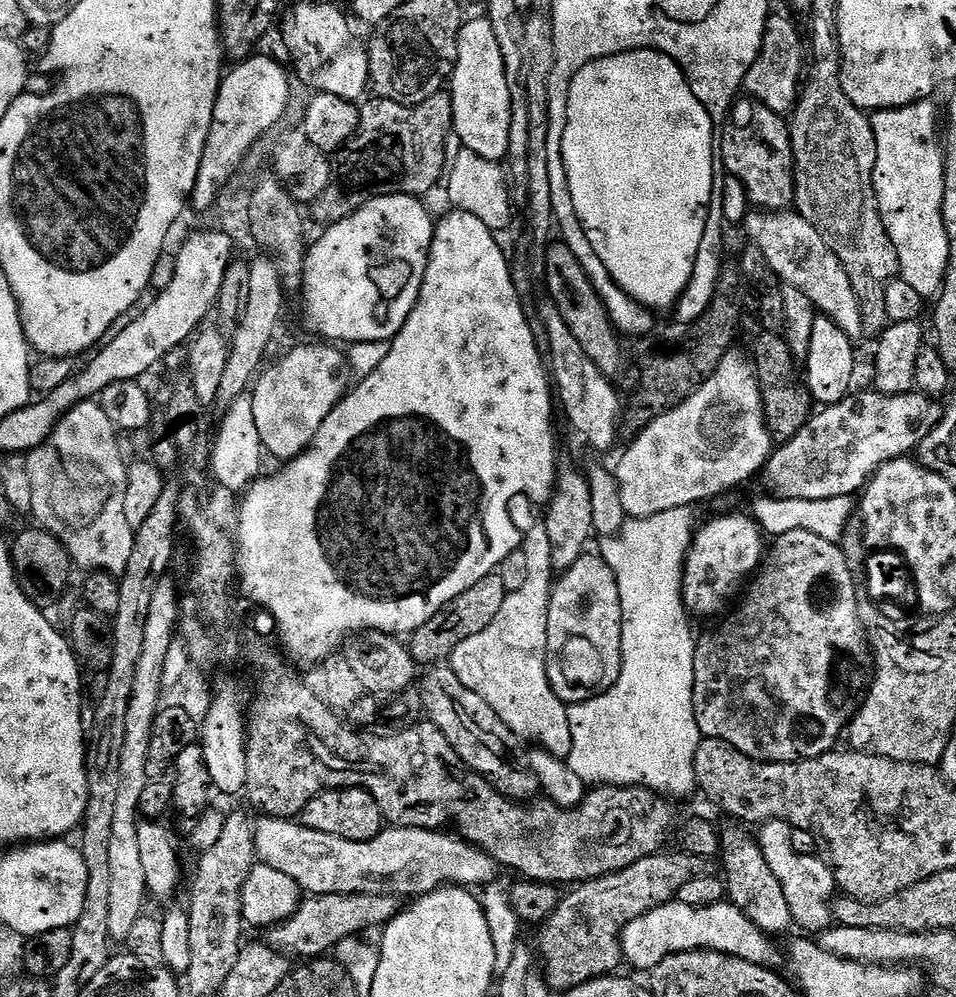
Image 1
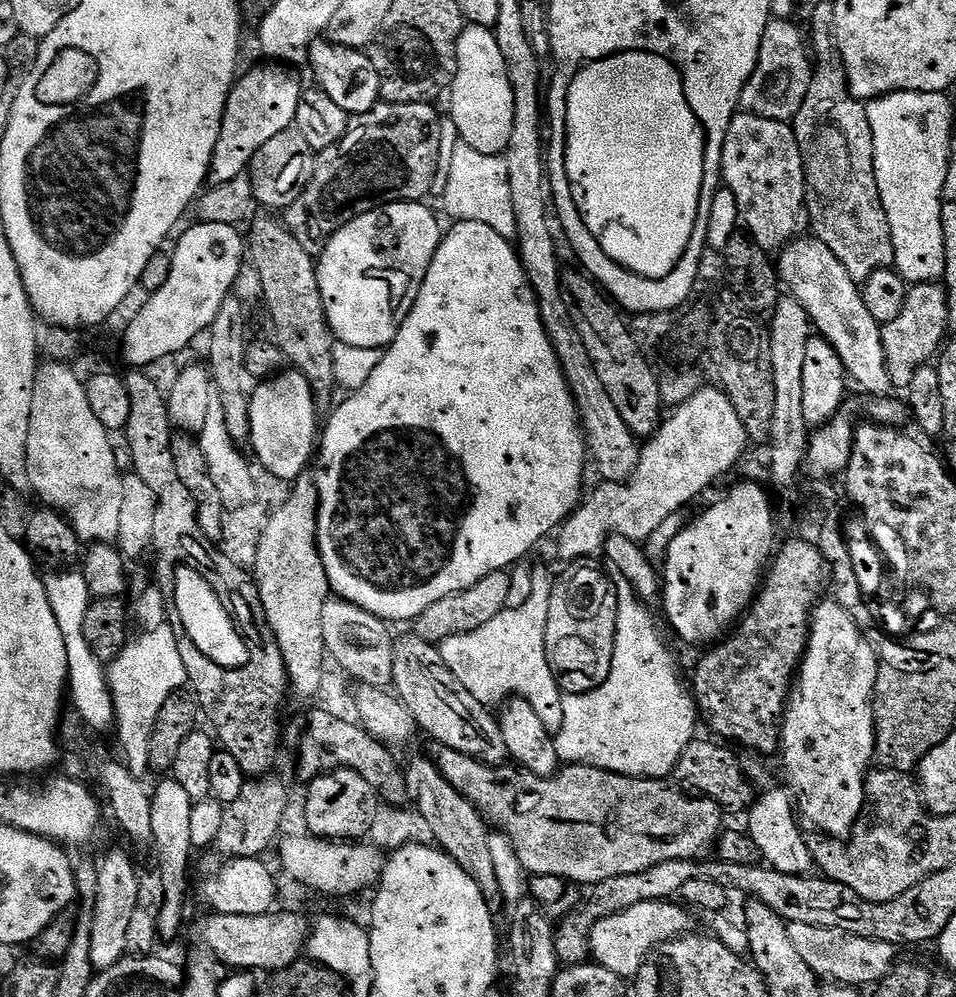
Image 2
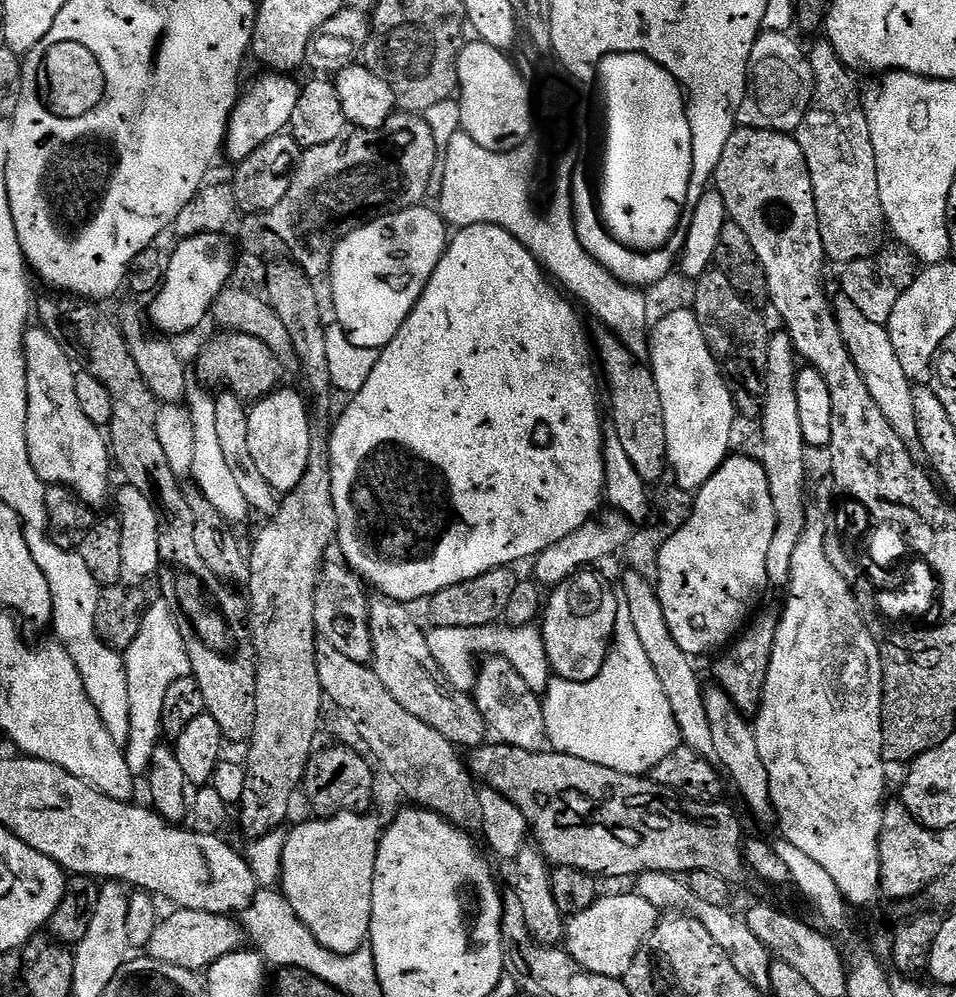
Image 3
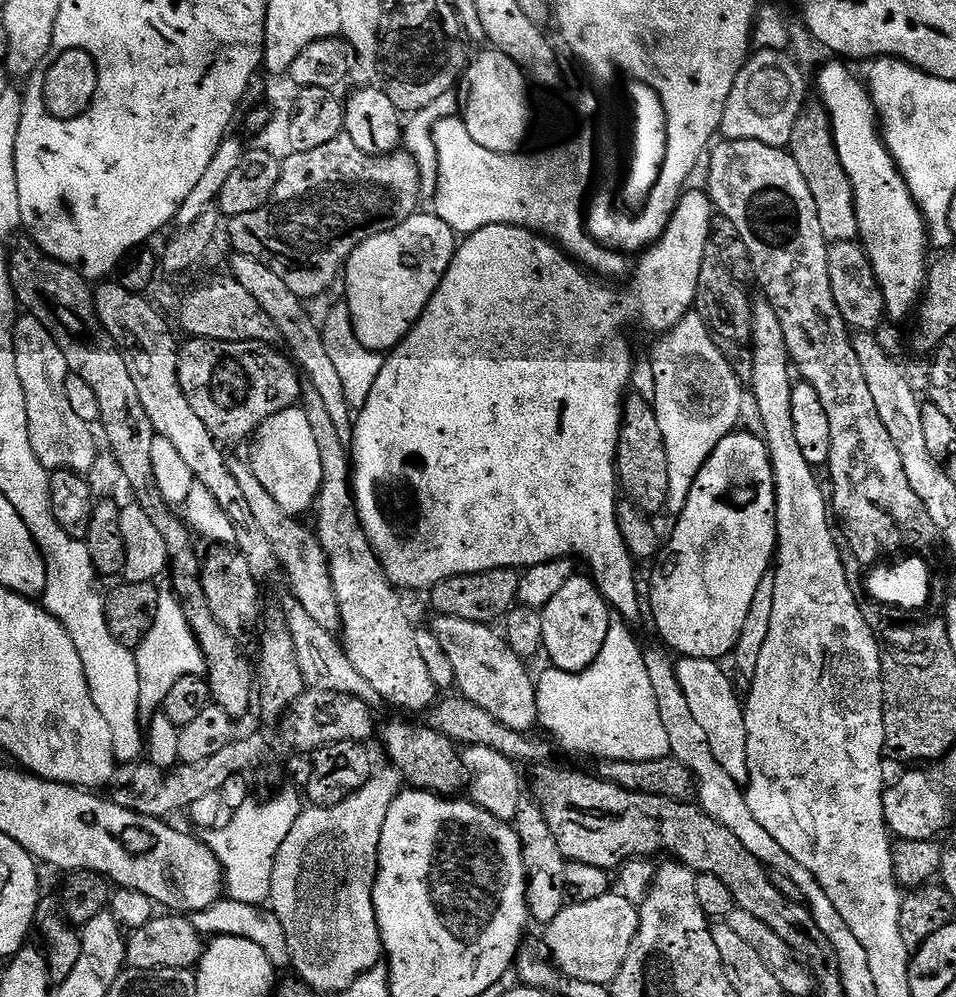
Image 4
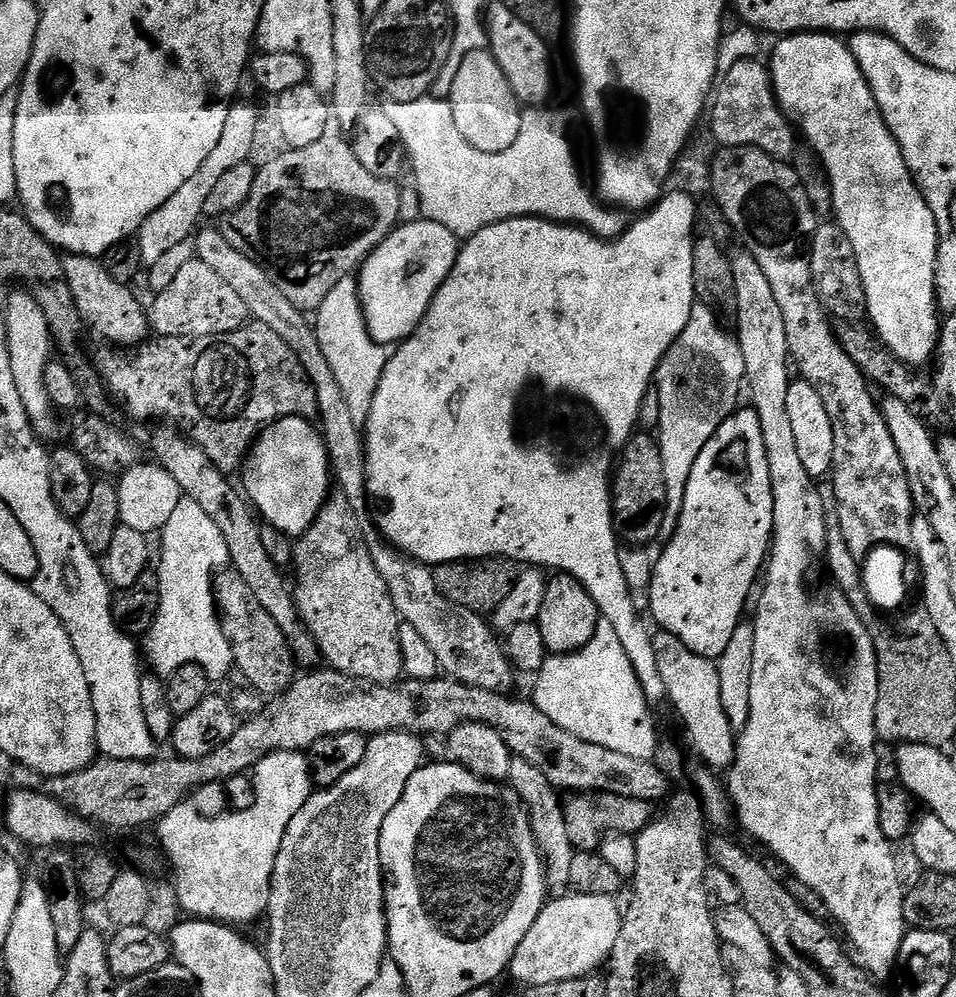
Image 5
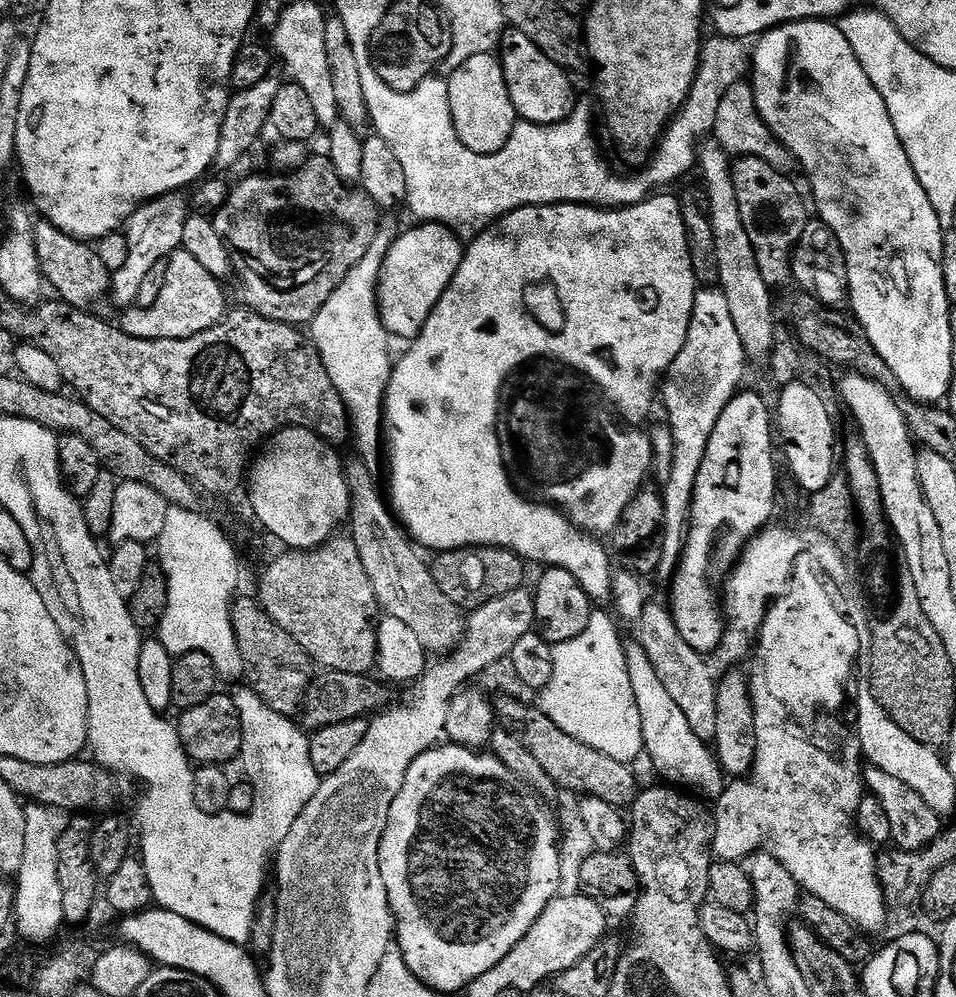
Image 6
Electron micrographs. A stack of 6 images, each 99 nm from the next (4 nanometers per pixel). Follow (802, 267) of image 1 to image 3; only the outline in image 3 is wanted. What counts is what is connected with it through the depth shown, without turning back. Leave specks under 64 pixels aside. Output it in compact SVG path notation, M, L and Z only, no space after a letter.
M842 294L834 300L834 311L838 321L838 330L842 332L842 342L846 342L846 350L850 350L850 358L854 358L854 366L858 366L858 374L862 374L862 382L866 382L866 390L870 390L870 398L878 402L878 410L886 414L886 422L894 426L898 438L905 442L918 441L918 422L914 422L913 381L902 370L898 357L894 354L894 346L890 343L890 334L882 324L870 322L854 302L847 300Z

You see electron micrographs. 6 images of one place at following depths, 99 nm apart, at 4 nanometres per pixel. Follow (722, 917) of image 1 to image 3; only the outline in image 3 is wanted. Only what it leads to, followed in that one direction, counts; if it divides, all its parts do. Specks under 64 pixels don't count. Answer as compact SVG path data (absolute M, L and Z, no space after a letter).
M601 895L589 908L573 915L566 924L566 950L586 970L606 974L606 978L622 978L634 962L634 954L642 942L656 929L658 913L646 898Z

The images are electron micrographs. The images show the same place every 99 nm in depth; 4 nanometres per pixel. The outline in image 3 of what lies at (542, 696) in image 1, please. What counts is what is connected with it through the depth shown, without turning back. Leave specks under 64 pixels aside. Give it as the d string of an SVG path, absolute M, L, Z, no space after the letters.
M525 626L523 628L500 627L430 628L427 629L426 633L434 661L438 662L442 673L457 690L471 693L475 689L478 671L476 656L481 655L480 657L483 657L485 654L491 654L500 656L503 660L508 660L510 666L514 666L514 670L518 670L518 674L522 674L526 686L530 686L532 692L543 693L547 689L550 679L543 631L536 626Z

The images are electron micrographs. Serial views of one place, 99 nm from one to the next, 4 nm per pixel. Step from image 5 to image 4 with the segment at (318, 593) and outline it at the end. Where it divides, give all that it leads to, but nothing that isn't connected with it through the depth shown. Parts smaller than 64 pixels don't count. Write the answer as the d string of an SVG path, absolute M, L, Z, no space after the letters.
M305 383L303 385L299 403L302 405L306 419L310 421L310 430L314 434L314 442L318 442L318 458L322 458L322 486L320 492L316 496L315 512L316 512L316 525L314 525L314 531L317 536L317 540L320 546L324 550L328 558L328 569L331 570L331 578L334 582L335 596L338 598L341 631L340 636L344 646L344 652L347 654L347 658L351 665L357 670L358 674L361 674L362 678L366 678L366 682L370 682L371 688L376 692L377 697L382 701L386 700L388 703L402 709L410 710L412 712L420 712L422 710L427 711L431 709L438 698L438 689L430 676L430 672L426 667L426 662L422 659L422 654L419 653L416 628L414 624L410 624L410 618L406 612L406 608L400 598L401 593L397 590L396 586L388 579L388 576L384 572L384 568L380 564L380 560L373 554L372 547L369 545L368 536L363 532L363 528L360 525L360 520L357 518L356 500L352 497L352 465L350 463L350 448L338 438L338 430L334 427L334 422L330 419L330 414L326 411L325 404L322 403L322 397L318 395L318 390L314 390L314 386L310 386Z

